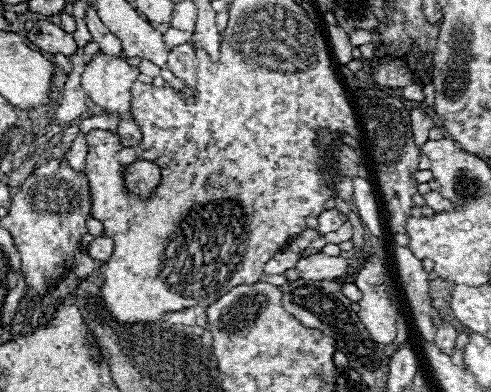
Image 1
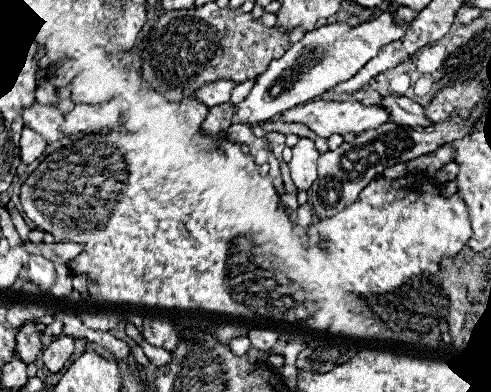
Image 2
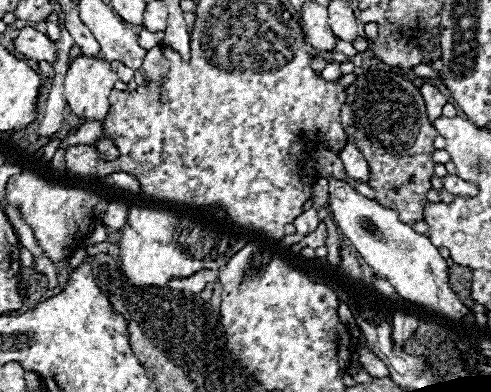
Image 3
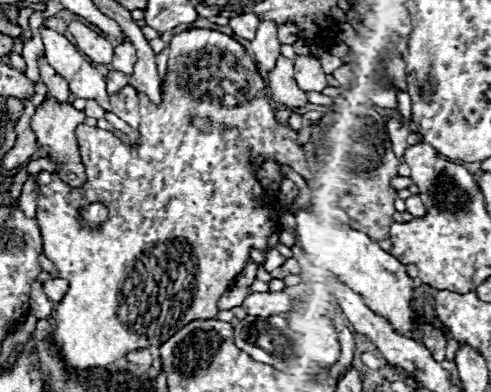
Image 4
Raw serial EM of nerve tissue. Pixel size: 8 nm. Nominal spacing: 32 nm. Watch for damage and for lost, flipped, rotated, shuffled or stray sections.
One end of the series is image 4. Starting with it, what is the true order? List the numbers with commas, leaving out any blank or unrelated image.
4, 1, 3, 2

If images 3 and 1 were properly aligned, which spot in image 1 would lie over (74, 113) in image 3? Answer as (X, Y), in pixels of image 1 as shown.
(95, 101)

